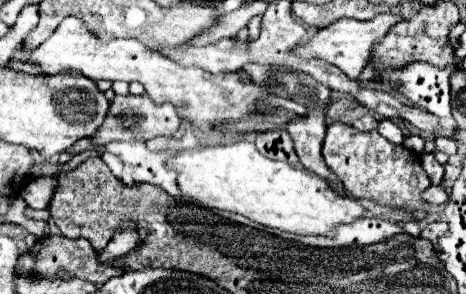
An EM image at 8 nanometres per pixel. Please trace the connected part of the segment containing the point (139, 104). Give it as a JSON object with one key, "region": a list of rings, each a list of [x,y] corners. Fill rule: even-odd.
{"region":[[[116,95],[110,103],[108,115],[104,123],[98,127],[96,135],[92,137],[94,147],[106,145],[116,139],[152,139],[158,135],[172,135],[180,125],[180,117],[176,115],[176,109],[170,103],[156,105],[148,95],[136,97],[136,95]]]}

